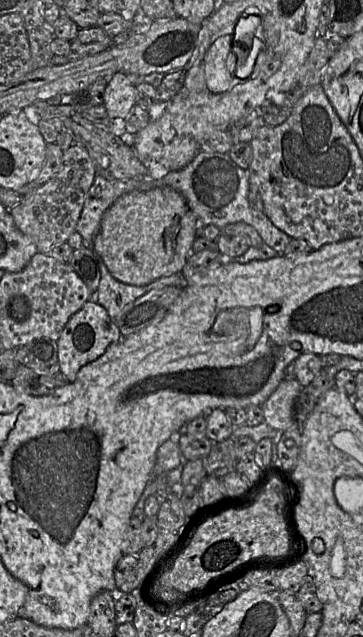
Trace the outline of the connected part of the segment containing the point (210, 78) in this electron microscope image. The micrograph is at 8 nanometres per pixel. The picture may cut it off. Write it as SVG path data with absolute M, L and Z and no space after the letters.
M231 34L218 38L210 45L205 54L205 80L208 89L213 93L227 91L233 80L239 79L233 76L227 67L227 58L233 51L232 38Z

